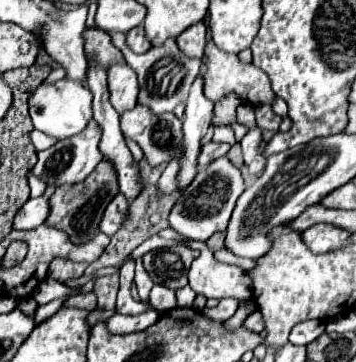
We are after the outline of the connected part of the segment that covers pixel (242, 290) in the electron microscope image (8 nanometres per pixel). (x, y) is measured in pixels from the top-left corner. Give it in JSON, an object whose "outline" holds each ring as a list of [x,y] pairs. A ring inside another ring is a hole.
{"outline":[[[170,227],[160,231],[160,237],[186,243],[186,247],[200,251],[200,256],[192,263],[187,273],[188,281],[190,281],[188,285],[196,293],[202,293],[214,299],[234,297],[238,301],[244,301],[253,296],[252,281],[246,271],[238,265],[216,261],[212,257],[212,251],[208,251],[206,243],[188,241]]]}

